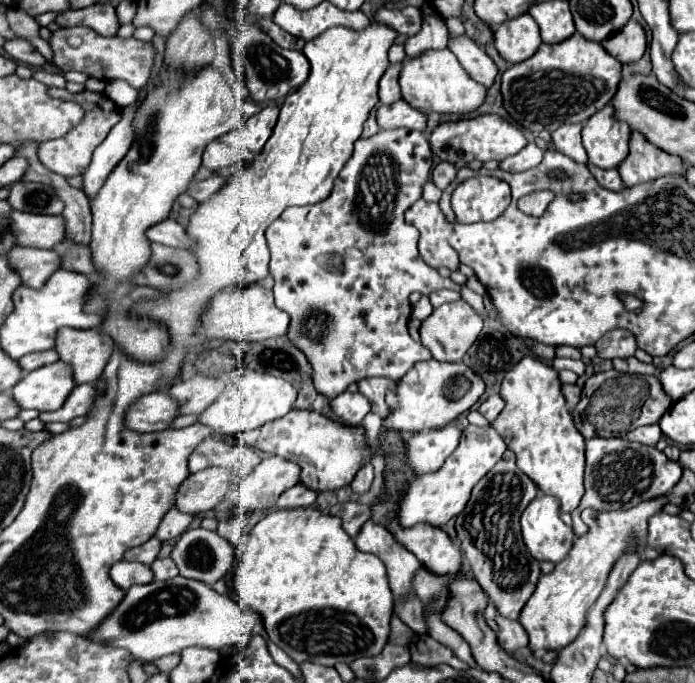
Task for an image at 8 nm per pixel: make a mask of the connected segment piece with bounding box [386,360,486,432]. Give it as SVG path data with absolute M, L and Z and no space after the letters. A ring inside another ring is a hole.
M428 360L428 362L418 364L416 368L412 368L408 372L408 378L404 382L406 384L398 384L398 400L402 400L400 408L396 408L386 418L386 426L408 430L408 432L432 430L432 428L442 428L442 426L450 424L462 412L470 410L478 402L478 398L484 394L484 388L486 388L484 380L474 370L470 370L466 364L462 364L462 362L458 362L458 364L446 364L446 362L438 362L438 360ZM456 374L468 376L468 392L460 400L448 400L446 392L444 392L444 386L450 384L450 380Z

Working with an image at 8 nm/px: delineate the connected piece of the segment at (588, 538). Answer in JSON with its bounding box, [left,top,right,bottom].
[518,498,666,652]

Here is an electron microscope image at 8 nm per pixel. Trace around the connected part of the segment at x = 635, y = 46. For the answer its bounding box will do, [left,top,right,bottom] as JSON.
[602,20,648,64]

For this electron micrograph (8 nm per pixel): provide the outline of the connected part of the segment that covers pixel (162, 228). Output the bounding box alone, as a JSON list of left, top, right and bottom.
[146,218,190,248]

